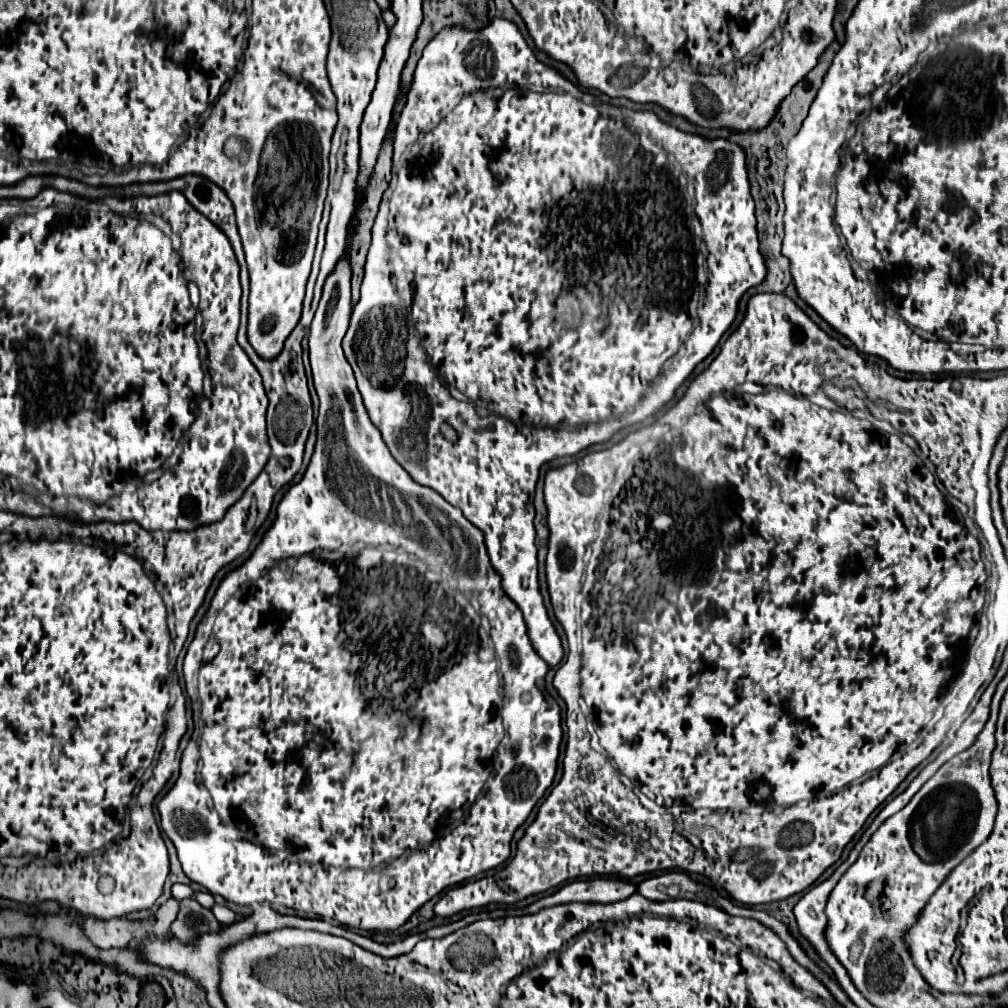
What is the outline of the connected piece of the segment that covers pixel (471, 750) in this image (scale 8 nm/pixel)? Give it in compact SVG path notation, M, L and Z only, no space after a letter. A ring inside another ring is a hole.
M344 255L338 261L334 273L326 279L324 293L322 293L322 299L320 299L320 305L318 305L318 311L310 329L310 365L312 365L314 387L320 397L320 415L316 419L316 425L318 425L316 447L322 447L322 449L316 449L316 453L328 455L332 451L334 455L332 473L326 473L330 467L328 457L324 455L314 457L318 461L308 465L302 481L296 483L280 501L278 517L274 525L268 529L268 533L264 535L262 543L256 547L252 557L242 567L238 567L236 571L228 573L222 579L220 589L216 591L218 595L214 597L214 603L210 605L206 617L199 623L183 661L185 689L191 700L194 731L184 750L180 777L176 785L160 801L158 811L160 811L162 829L172 839L184 873L188 875L188 879L200 883L210 893L218 893L226 901L232 901L236 905L252 905L252 903L262 903L262 901L268 901L272 905L284 905L294 911L318 915L320 919L332 925L346 925L346 927L356 927L356 929L366 929L366 931L394 931L400 925L404 925L414 911L418 911L426 901L442 893L446 887L454 887L466 879L472 879L484 871L490 871L508 859L514 831L526 821L526 817L530 815L538 799L554 781L558 755L560 755L558 747L562 741L562 727L560 727L560 709L556 701L550 699L544 691L544 675L548 671L548 665L538 657L538 653L534 653L532 643L526 633L522 611L516 605L512 605L512 599L504 593L500 585L500 575L490 565L482 531L470 525L468 521L458 519L458 521L450 521L446 529L444 527L440 527L438 531L430 529L430 533L420 535L414 529L414 521L408 521L406 517L402 517L406 513L404 505L402 505L402 511L394 511L394 501L400 501L400 499L406 501L408 509L410 509L410 503L418 501L420 505L428 507L428 511L432 507L432 521L444 521L444 503L438 505L438 499L442 497L434 493L432 489L426 489L418 485L416 481L412 481L412 477L396 463L386 443L382 441L380 431L372 425L364 409L362 397L356 387L356 379L352 375L352 367L348 365L344 351L342 351L342 339L346 335L350 311L352 311L350 277L352 277L352 271L348 265L348 255ZM402 539L438 541L438 556L422 554L419 551L409 553L404 551L401 545L397 545L396 549L394 543L400 543ZM320 553L336 553L336 557L334 559L330 557L328 561L328 557L324 559L320 557ZM444 564L448 565L452 571L442 570ZM432 571L443 571L447 576L452 574L452 577L456 579L458 589L460 585L466 585L468 591L464 591L462 595L454 591L452 587L444 587L448 585L448 581L433 579ZM474 591L478 593L476 599L480 605L480 613L490 619L490 625L492 625L490 635L492 635L494 645L490 641L490 635L480 625L480 613L470 605L466 597L466 595L472 595ZM406 667L408 667L408 729L406 729L406 701L404 701L406 699ZM502 699L504 699L504 713L500 717ZM494 753L496 753L494 777L492 781L488 781L488 789L484 791L486 779L490 777L490 771L492 771ZM384 877L392 879L392 887L386 891L382 891L382 885L380 885Z

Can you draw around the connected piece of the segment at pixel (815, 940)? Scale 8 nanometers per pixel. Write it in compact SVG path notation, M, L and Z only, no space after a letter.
M842 869L832 875L830 879L826 879L824 883L812 887L794 907L794 915L800 927L800 933L816 947L816 951L824 957L826 963L830 963L830 949L828 949L828 941L824 937L824 929L826 929L826 913L824 907L828 903L828 897L834 889L834 885L838 883L838 877L842 875Z

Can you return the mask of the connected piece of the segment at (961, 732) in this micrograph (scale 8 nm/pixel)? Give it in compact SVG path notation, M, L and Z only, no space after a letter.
M972 715L972 717L968 717L968 721L964 721L962 723L962 727L958 729L958 733L956 733L956 737L954 737L954 741L928 765L928 767L924 767L922 771L920 771L920 775L908 785L908 789L904 791L904 793L900 793L898 797L894 797L888 805L906 805L910 799L912 799L912 795L948 761L948 759L952 759L954 755L958 755L960 751L964 751L964 749L968 749L972 743L974 743L974 739L976 739L976 735L982 731L982 727L984 727L984 723L986 723L986 715L984 717L976 717L976 715Z

